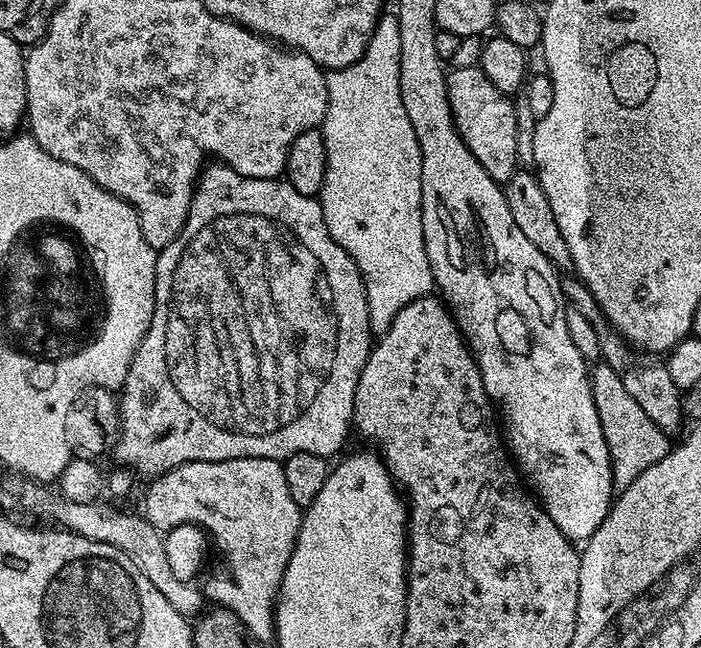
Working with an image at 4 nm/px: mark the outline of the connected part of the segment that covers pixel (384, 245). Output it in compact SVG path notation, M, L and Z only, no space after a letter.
M394 14L381 15L372 37L358 62L337 68L326 82L328 105L322 131L326 146L326 178L318 197L322 218L330 230L330 238L354 258L364 280L368 321L373 337L390 330L394 314L410 302L429 295L434 281L430 258L426 258L426 242L422 234L422 154L414 126L406 118L400 93L400 20Z

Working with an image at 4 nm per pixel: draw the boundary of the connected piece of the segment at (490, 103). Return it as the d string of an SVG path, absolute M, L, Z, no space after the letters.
M479 66L466 69L452 68L447 73L448 101L456 129L462 134L470 154L482 162L482 170L499 185L505 184L518 170L516 151L520 148L520 132L516 129L516 108L509 97L498 90L482 74Z

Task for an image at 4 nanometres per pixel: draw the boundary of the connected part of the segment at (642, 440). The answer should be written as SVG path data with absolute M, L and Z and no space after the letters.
M596 362L591 365L592 393L594 394L594 406L598 410L598 418L602 422L602 434L606 438L606 446L610 450L610 462L612 463L613 489L623 490L642 474L654 462L662 462L670 451L669 433L664 432L650 417L642 411L642 406L630 398L630 390L626 390L623 375L607 362Z

